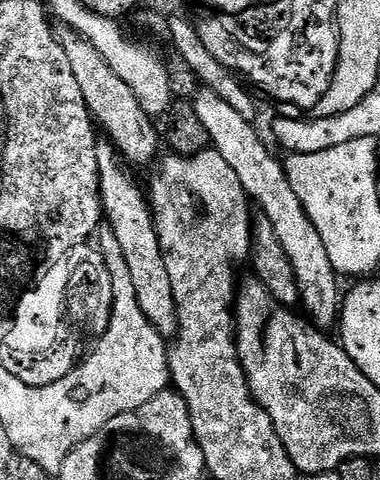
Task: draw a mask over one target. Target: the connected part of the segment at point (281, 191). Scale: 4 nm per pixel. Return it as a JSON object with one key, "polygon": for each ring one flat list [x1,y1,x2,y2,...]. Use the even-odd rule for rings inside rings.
{"polygon":[[201,88,199,92,200,94,194,97,194,104,198,111,198,119,202,119,202,127,206,127,208,132,211,148,216,149,218,155,222,155,222,159,226,159,226,163,230,163,230,167,238,174,238,179,242,182,242,187,247,191,249,198,257,206,260,204,259,208,266,215,266,219,270,219,270,223,274,223,274,231,278,231,278,239,282,239,282,247,286,250,286,255,290,255,290,263,294,263,294,275,298,279,303,310,305,308,308,311,307,316,310,318,311,324,321,331,328,331,331,325,333,328,337,324,340,316,342,308,340,284,342,281,330,263,330,255,326,252,326,243,322,243,322,235,318,235,318,227,314,227,314,223,306,215,298,195,294,195,294,187,290,187,290,179,286,175,281,158,279,156,276,158,264,146,259,131,252,126,253,122,249,118,238,115,238,111,234,111,234,107,230,107,230,103,224,102,219,95,214,95,214,91]]}

